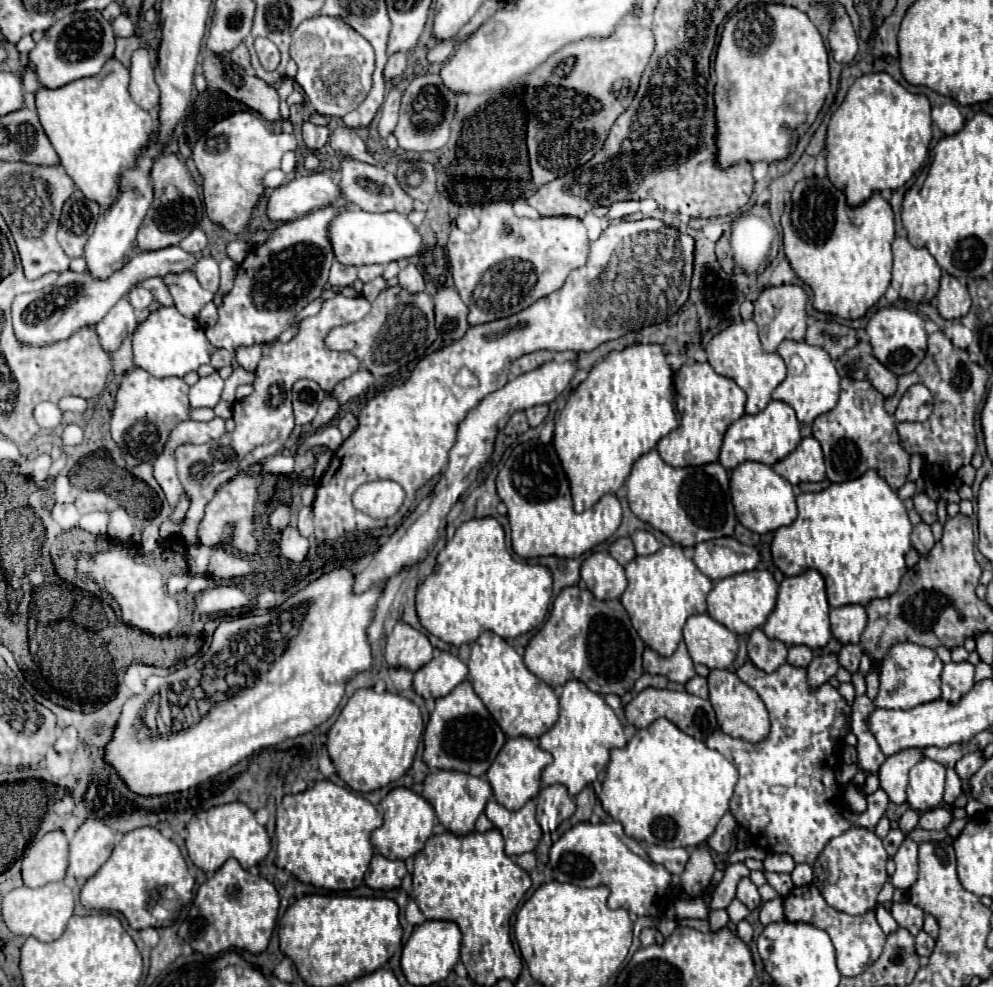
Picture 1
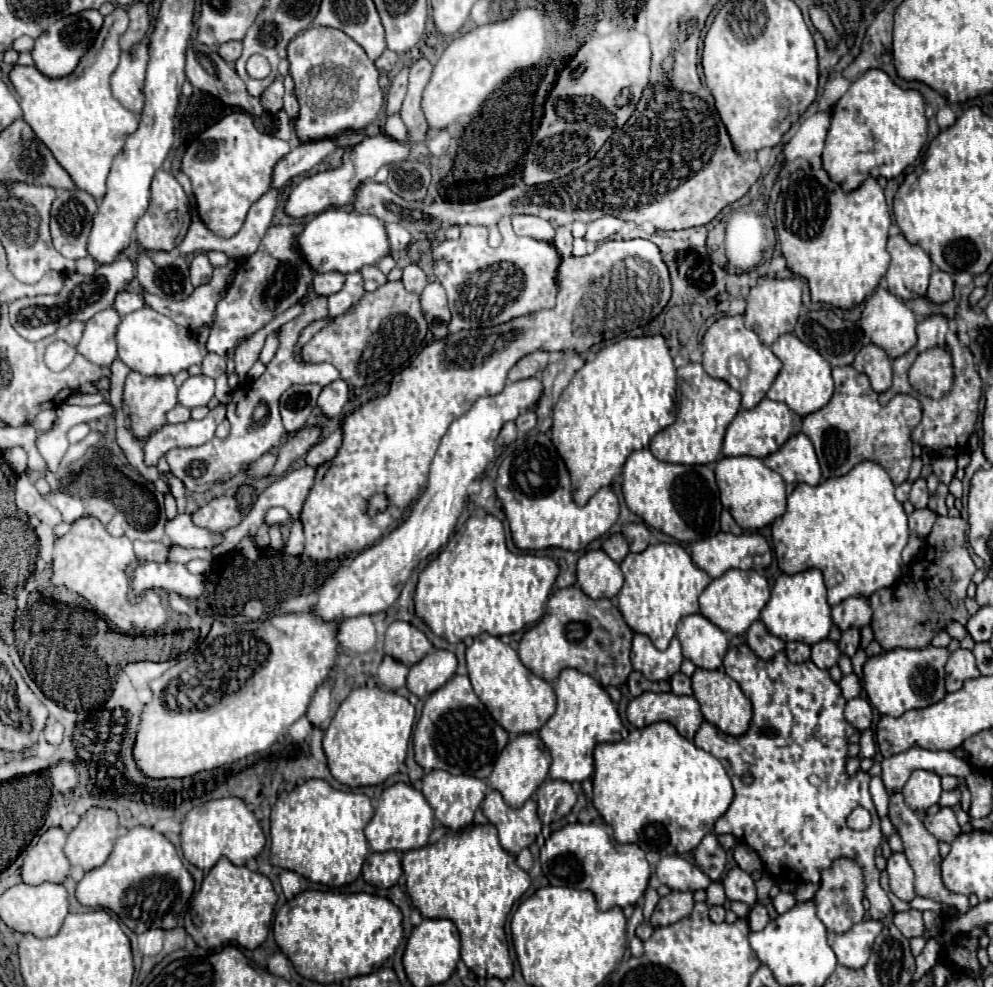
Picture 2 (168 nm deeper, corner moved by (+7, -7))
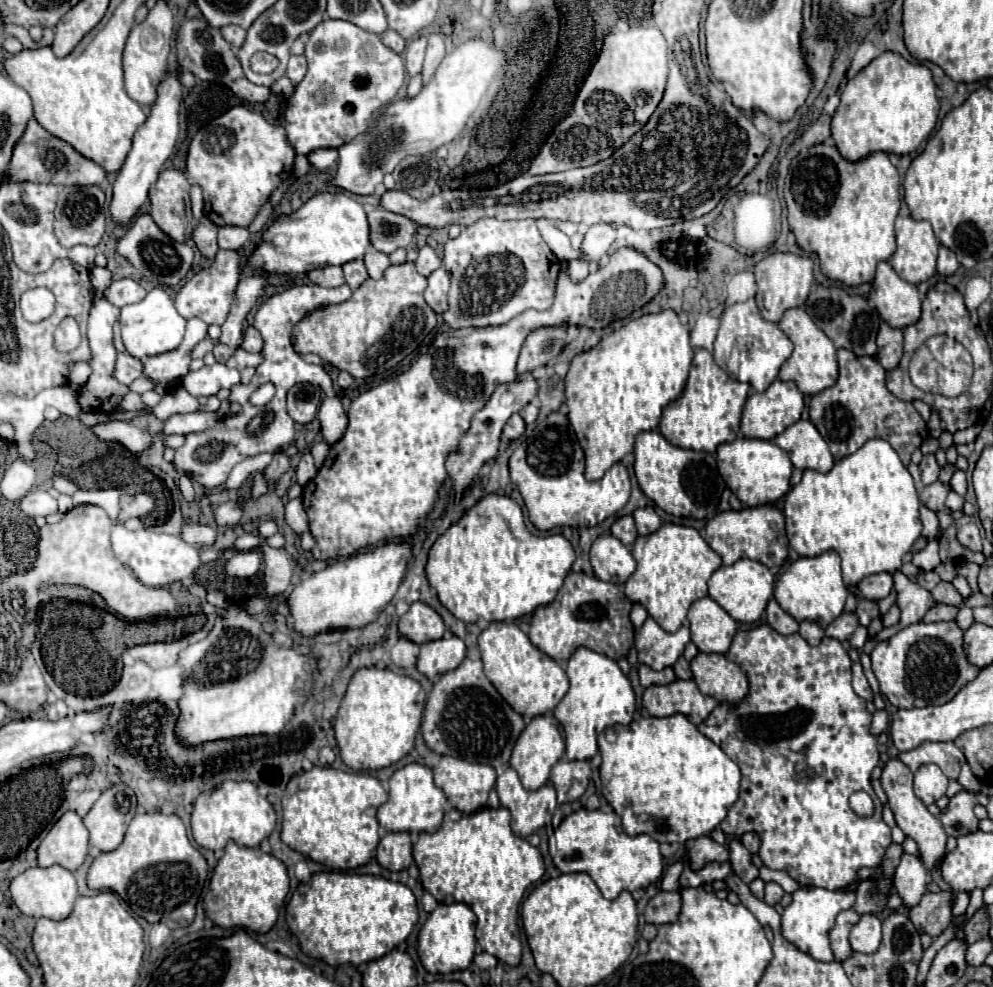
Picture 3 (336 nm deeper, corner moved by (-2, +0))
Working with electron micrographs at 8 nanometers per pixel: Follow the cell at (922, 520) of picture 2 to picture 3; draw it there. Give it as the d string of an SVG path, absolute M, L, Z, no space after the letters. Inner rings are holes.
M935 481L931 485L927 485L921 493L919 493L919 499L925 507L929 507L931 511L939 513L939 511L945 511L945 497L947 497L947 489L941 481Z

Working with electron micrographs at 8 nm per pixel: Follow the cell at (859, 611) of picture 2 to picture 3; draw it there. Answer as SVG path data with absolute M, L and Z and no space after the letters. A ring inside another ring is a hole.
M889 573L869 575L857 585L857 595L859 595L859 599L881 601L891 593L891 587L893 587L893 579Z

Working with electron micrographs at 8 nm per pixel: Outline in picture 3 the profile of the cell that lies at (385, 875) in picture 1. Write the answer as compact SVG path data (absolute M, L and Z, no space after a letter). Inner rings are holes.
M385 833L377 845L377 861L389 871L403 871L413 865L411 835L409 833Z

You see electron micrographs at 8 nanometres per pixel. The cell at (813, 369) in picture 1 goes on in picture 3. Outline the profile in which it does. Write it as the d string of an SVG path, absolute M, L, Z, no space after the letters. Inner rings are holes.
M789 309L783 319L779 321L779 329L789 337L793 343L793 353L785 361L785 365L779 371L781 381L795 381L799 391L803 395L815 395L823 389L829 389L837 381L837 349L833 347L831 339L817 329L817 325L811 321L811 317L805 313L805 309Z

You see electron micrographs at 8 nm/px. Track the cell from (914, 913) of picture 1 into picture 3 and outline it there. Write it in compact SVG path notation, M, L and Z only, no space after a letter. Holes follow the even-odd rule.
M925 893L921 901L909 909L909 919L913 921L919 933L927 933L933 939L941 935L941 931L951 921L951 893Z

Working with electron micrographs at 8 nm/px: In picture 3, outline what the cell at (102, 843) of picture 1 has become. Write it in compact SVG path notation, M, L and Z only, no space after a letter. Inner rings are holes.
M113 785L101 793L91 811L83 817L89 831L89 845L101 853L115 851L135 815L135 793L127 785Z

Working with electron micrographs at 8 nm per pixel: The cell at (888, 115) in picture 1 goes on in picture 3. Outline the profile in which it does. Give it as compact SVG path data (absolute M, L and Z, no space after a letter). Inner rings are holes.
M887 51L843 85L841 103L831 121L831 137L847 161L859 161L867 153L879 151L909 155L929 139L937 125L937 113L939 101L931 71Z

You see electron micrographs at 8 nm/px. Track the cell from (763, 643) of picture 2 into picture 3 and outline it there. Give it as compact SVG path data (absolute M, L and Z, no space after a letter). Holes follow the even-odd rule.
M771 599L769 605L767 605L767 625L771 625L771 629L775 629L781 635L791 635L791 633L795 633L799 629L799 623L793 617L789 617L777 605L775 599Z

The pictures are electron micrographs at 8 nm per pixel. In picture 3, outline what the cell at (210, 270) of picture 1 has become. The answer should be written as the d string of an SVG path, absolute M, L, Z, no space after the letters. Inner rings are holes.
M203 217L195 231L193 231L193 239L197 243L197 249L201 251L201 255L205 259L215 259L219 247L217 247L217 225L213 225L207 217Z

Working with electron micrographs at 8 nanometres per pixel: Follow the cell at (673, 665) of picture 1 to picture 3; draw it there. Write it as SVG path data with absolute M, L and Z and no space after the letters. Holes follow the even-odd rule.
M647 617L641 629L635 631L639 663L645 663L655 671L673 667L675 661L683 655L683 649L689 641L689 623L681 625L677 633L665 633L651 617Z

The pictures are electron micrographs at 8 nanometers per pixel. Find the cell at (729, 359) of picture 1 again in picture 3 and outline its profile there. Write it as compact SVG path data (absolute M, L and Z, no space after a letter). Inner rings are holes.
M749 299L745 303L729 305L721 315L721 325L715 339L715 363L723 371L731 371L729 365L739 365L735 377L743 383L749 383L755 391L763 391L771 385L771 381L777 379L781 365L791 357L793 345L787 339L787 335L775 325L765 319L761 319L759 309L755 305L755 299Z

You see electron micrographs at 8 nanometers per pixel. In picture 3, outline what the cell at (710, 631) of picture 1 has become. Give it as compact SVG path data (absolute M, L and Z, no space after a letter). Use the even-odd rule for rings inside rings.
M711 597L695 601L687 619L691 623L691 641L701 653L727 653L737 633L737 621Z

